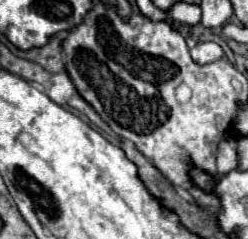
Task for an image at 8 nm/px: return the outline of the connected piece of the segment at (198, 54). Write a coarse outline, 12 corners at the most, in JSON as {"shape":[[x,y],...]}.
{"shape":[[196,43],[190,55],[198,65],[222,59],[218,43]]}

